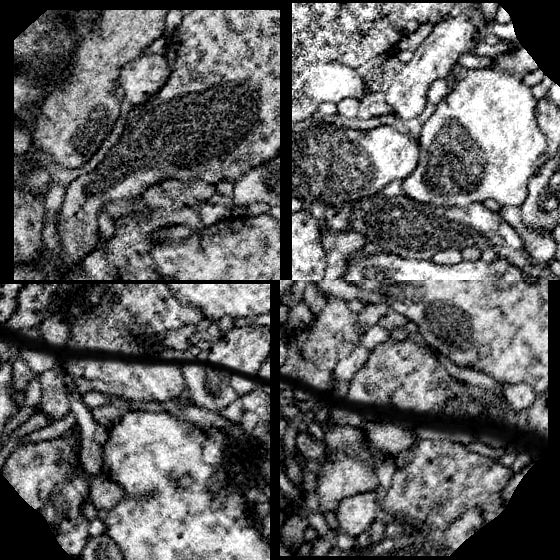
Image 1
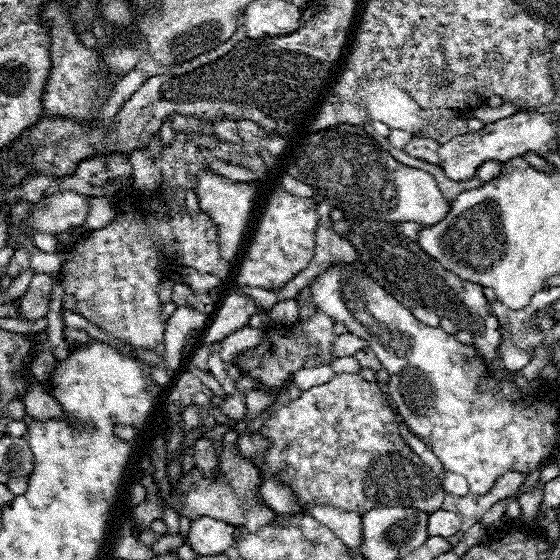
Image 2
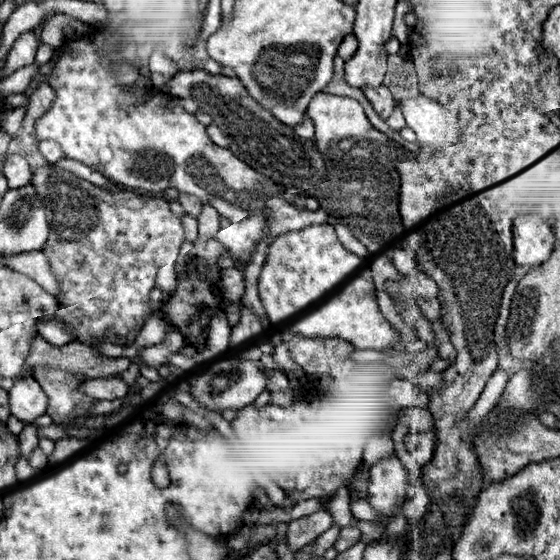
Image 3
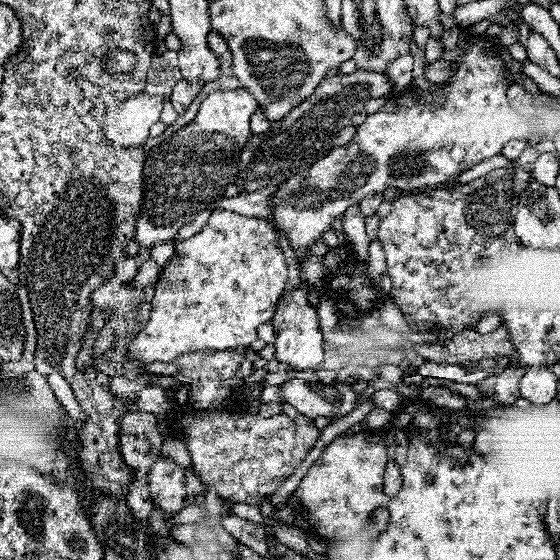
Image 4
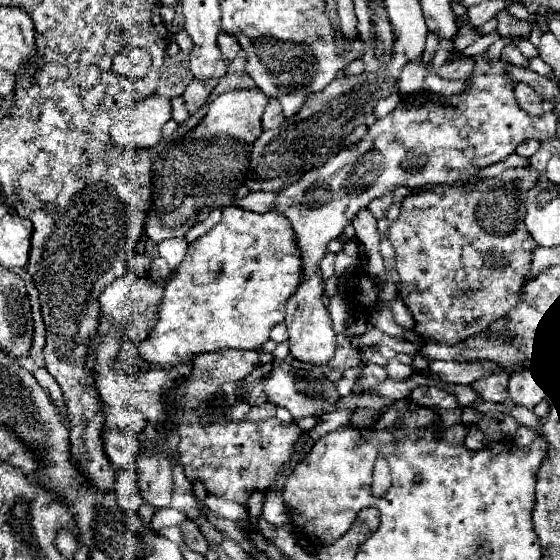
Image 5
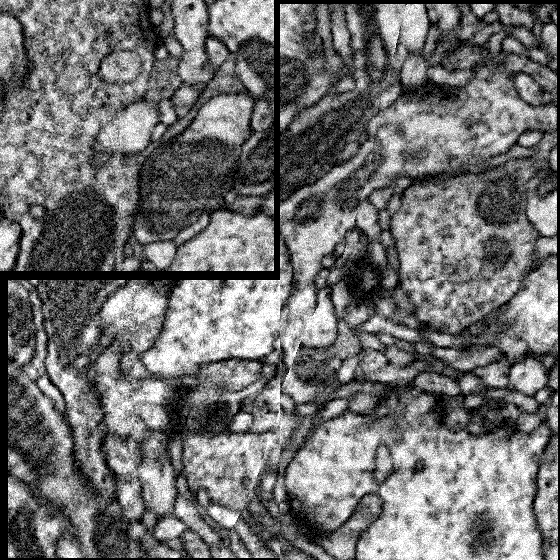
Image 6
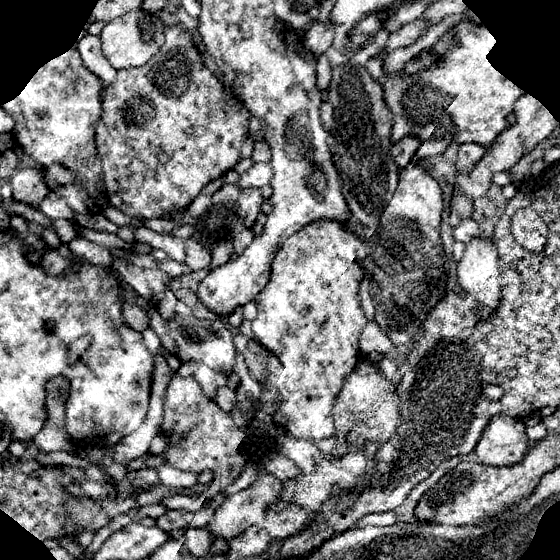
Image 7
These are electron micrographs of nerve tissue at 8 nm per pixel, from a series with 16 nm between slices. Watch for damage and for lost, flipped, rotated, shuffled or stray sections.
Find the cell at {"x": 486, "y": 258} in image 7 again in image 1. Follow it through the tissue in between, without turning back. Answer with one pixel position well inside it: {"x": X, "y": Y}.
{"x": 334, "y": 82}

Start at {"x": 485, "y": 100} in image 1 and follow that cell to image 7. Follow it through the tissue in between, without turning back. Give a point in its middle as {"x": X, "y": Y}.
{"x": 467, "y": 98}

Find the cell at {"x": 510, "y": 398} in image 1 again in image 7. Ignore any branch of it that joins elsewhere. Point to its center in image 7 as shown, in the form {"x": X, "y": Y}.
{"x": 192, "y": 7}

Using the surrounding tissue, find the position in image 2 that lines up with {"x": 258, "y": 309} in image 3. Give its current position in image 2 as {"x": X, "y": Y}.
{"x": 257, "y": 294}

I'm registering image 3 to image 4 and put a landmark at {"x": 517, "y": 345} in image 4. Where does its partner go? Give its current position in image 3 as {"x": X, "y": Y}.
{"x": 25, "y": 356}

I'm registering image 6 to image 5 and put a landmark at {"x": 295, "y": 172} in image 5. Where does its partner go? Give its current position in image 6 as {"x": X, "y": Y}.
{"x": 287, "y": 188}

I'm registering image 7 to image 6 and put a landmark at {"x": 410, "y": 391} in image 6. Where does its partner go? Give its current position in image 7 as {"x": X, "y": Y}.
{"x": 106, "y": 276}

